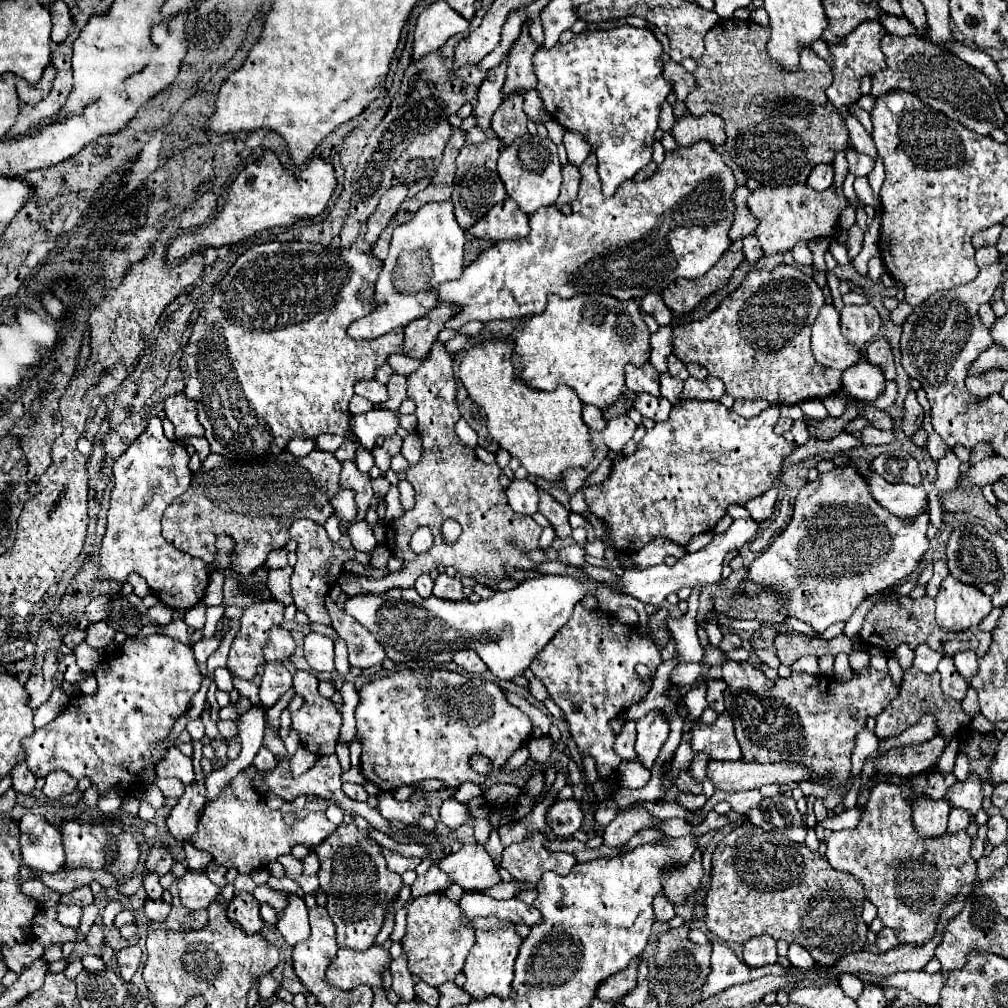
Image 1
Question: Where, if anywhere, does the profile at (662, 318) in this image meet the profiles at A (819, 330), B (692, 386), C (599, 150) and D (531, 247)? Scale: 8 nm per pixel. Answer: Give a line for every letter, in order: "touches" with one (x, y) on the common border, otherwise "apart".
A: apart
B: apart
C: apart
D: touches (649, 293)

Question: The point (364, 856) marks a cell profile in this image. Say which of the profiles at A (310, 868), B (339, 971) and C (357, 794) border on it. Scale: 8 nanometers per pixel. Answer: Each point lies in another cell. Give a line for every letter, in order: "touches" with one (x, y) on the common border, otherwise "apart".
A: touches (318, 860)
B: touches (356, 950)
C: apart

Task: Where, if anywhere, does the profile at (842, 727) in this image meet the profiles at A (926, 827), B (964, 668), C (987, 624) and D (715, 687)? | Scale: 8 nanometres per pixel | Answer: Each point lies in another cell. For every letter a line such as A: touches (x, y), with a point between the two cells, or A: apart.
A: apart
B: apart
C: apart
D: touches (724, 693)

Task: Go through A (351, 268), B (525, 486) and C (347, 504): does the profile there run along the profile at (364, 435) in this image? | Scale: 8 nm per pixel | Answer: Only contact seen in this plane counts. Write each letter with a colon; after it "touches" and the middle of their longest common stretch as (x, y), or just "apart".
A: touches (348, 429)
B: apart
C: apart

